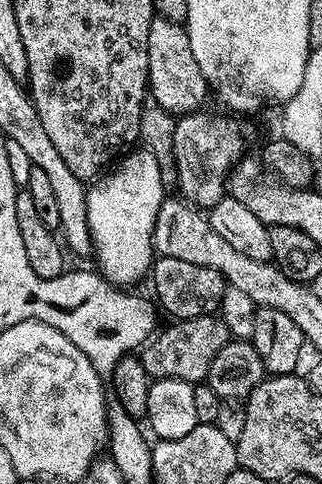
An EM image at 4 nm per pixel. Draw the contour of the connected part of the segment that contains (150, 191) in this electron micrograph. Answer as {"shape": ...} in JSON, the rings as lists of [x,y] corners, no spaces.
{"shape":[[[147,148],[136,149],[129,149],[111,169],[101,173],[87,187],[86,196],[92,248],[94,259],[100,265],[97,266],[99,273],[107,282],[121,288],[135,287],[132,285],[152,269],[152,233],[166,197],[158,160],[154,160],[152,151]]]}

